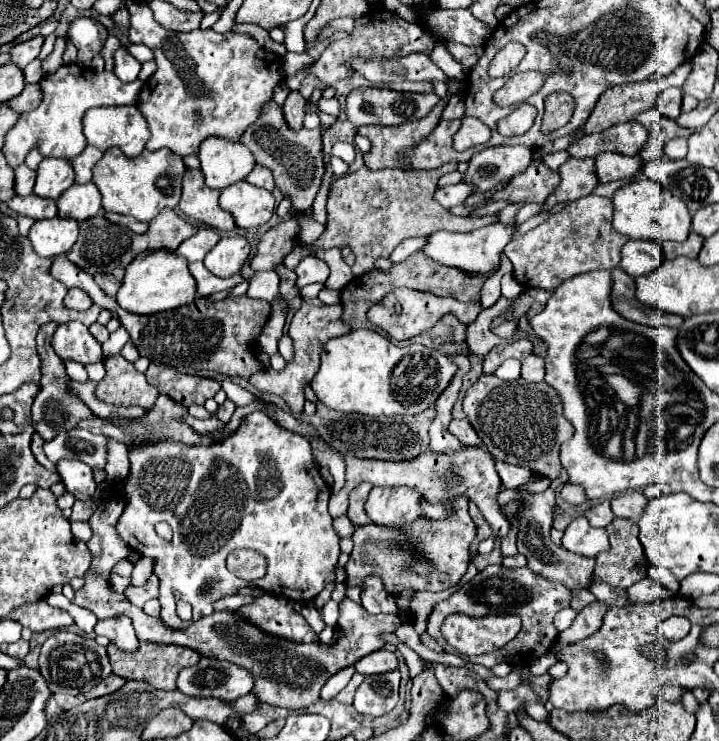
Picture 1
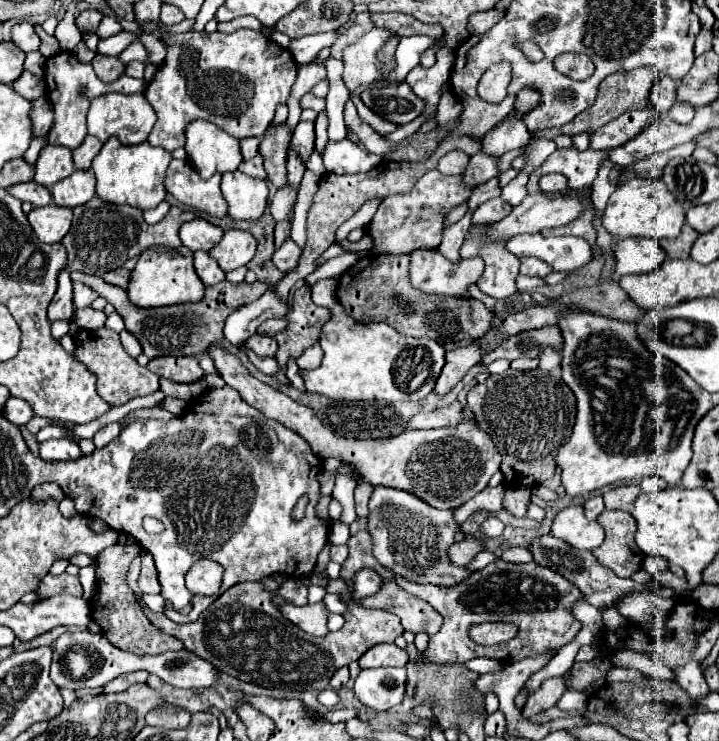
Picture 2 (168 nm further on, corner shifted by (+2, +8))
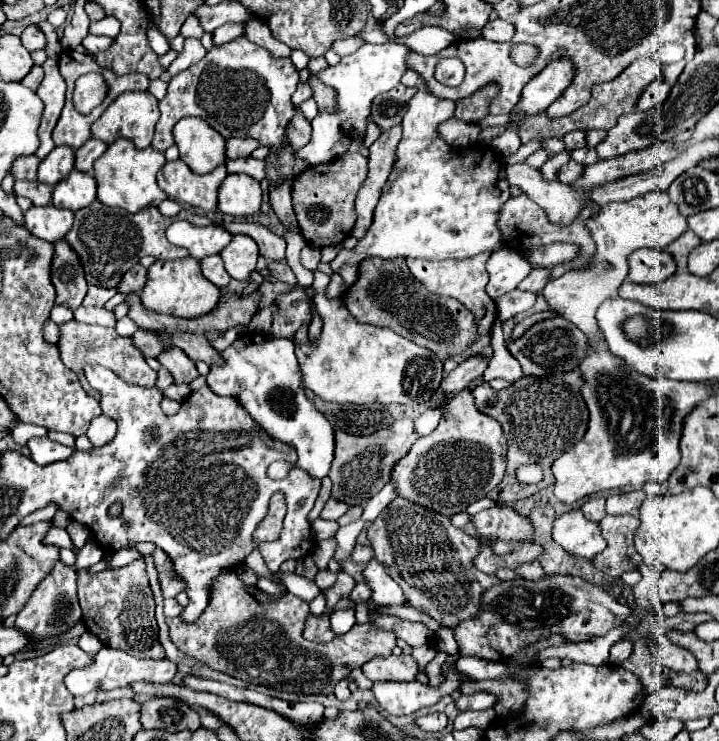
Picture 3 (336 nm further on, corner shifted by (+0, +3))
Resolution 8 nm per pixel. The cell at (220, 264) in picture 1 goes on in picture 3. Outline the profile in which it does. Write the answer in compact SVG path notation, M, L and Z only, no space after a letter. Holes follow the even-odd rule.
M235 235L233 241L219 255L225 263L227 273L237 281L245 281L249 273L255 269L255 263L259 259L259 249L251 237Z

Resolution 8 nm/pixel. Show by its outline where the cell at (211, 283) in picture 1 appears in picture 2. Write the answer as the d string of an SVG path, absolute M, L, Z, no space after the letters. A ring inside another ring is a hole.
M203 250L195 252L195 270L197 270L197 274L199 274L199 278L203 280L205 286L211 286L211 284L217 284L217 282L223 282L225 280L225 272Z

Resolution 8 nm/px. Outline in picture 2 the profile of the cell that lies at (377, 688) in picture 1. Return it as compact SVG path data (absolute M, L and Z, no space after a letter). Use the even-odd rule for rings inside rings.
M375 668L361 670L355 680L355 696L369 708L383 712L397 706L405 696L405 668Z

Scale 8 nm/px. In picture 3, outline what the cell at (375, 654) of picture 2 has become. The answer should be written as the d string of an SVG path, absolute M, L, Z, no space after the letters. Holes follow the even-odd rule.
M411 655L375 657L361 669L371 681L415 681L417 675L417 663Z

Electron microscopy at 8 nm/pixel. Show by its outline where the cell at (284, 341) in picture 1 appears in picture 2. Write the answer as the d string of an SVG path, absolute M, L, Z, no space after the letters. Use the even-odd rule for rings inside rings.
M271 319L262 323L257 329L257 333L263 336L273 337L275 334L283 331L287 326L287 321L284 319Z

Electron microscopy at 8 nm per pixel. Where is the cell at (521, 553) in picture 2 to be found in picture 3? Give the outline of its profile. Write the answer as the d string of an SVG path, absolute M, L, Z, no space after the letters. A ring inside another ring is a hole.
M539 561L521 563L521 565L517 565L515 573L517 573L517 575L521 575L521 577L525 577L525 579L531 579L531 581L539 581L539 579L545 575L545 571L541 569Z

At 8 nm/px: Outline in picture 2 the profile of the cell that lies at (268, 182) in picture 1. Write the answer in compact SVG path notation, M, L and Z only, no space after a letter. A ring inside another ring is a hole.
M257 154L255 158L251 158L251 160L243 160L241 164L239 164L239 170L241 172L245 172L245 174L249 174L249 176L253 176L253 178L267 178L267 172L265 172L265 168L263 168L263 158L261 158L261 154Z

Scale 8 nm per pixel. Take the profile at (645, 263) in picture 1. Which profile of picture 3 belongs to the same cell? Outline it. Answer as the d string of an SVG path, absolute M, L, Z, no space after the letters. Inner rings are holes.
M637 249L629 255L627 281L631 283L659 283L675 273L675 261L667 251Z

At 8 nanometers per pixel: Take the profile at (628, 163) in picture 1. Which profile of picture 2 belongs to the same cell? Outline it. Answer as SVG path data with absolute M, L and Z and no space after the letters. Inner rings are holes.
M575 148L555 150L541 164L541 168L537 168L535 174L529 176L527 190L529 192L539 192L537 180L539 180L539 176L543 176L547 172L561 172L563 176L567 176L571 190L585 188L595 180L597 170L601 166L601 160L605 160L605 158L607 158L607 152L595 152L591 148L585 150L585 152L577 152Z

